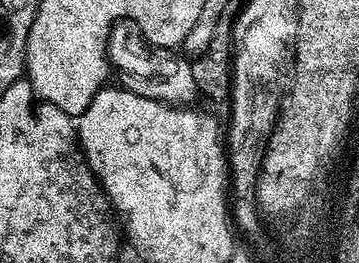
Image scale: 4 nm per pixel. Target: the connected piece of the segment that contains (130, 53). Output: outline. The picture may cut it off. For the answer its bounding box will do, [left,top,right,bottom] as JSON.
[106,19,198,105]

